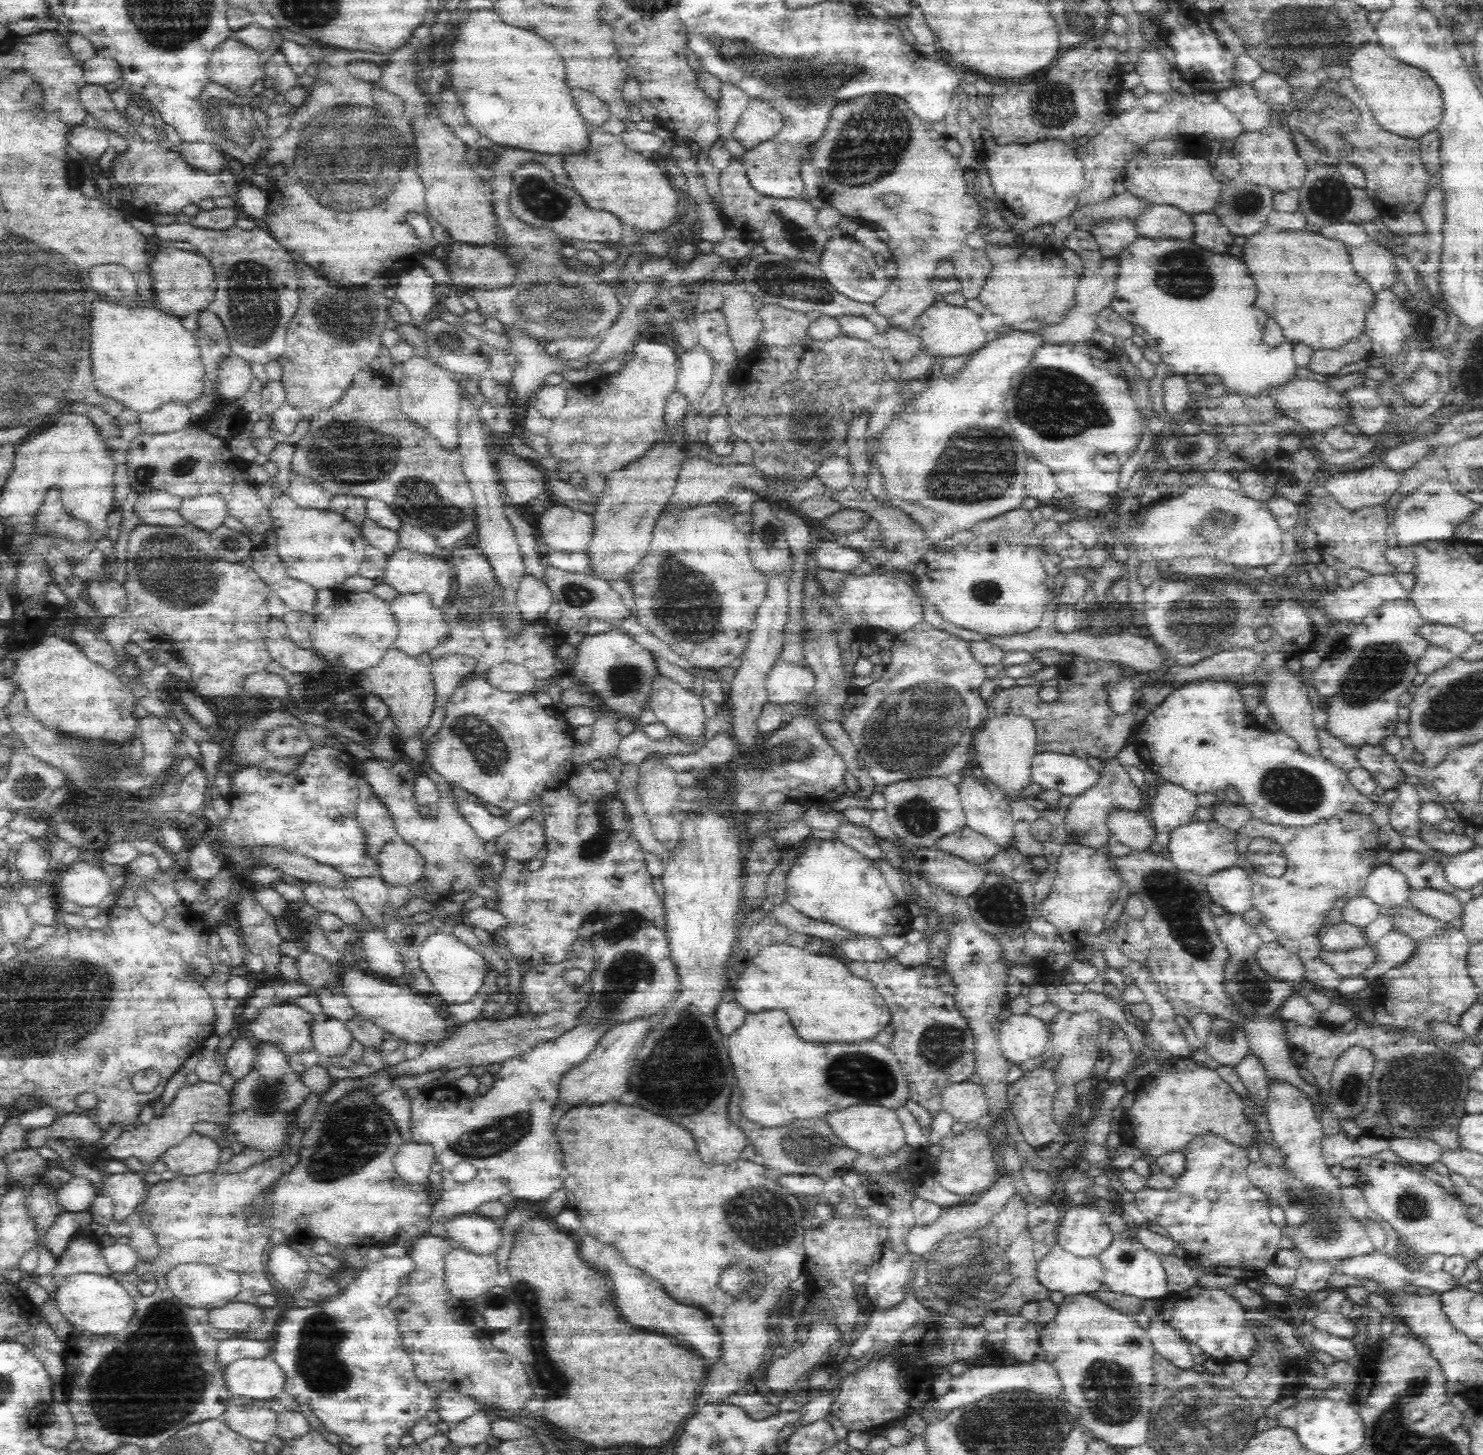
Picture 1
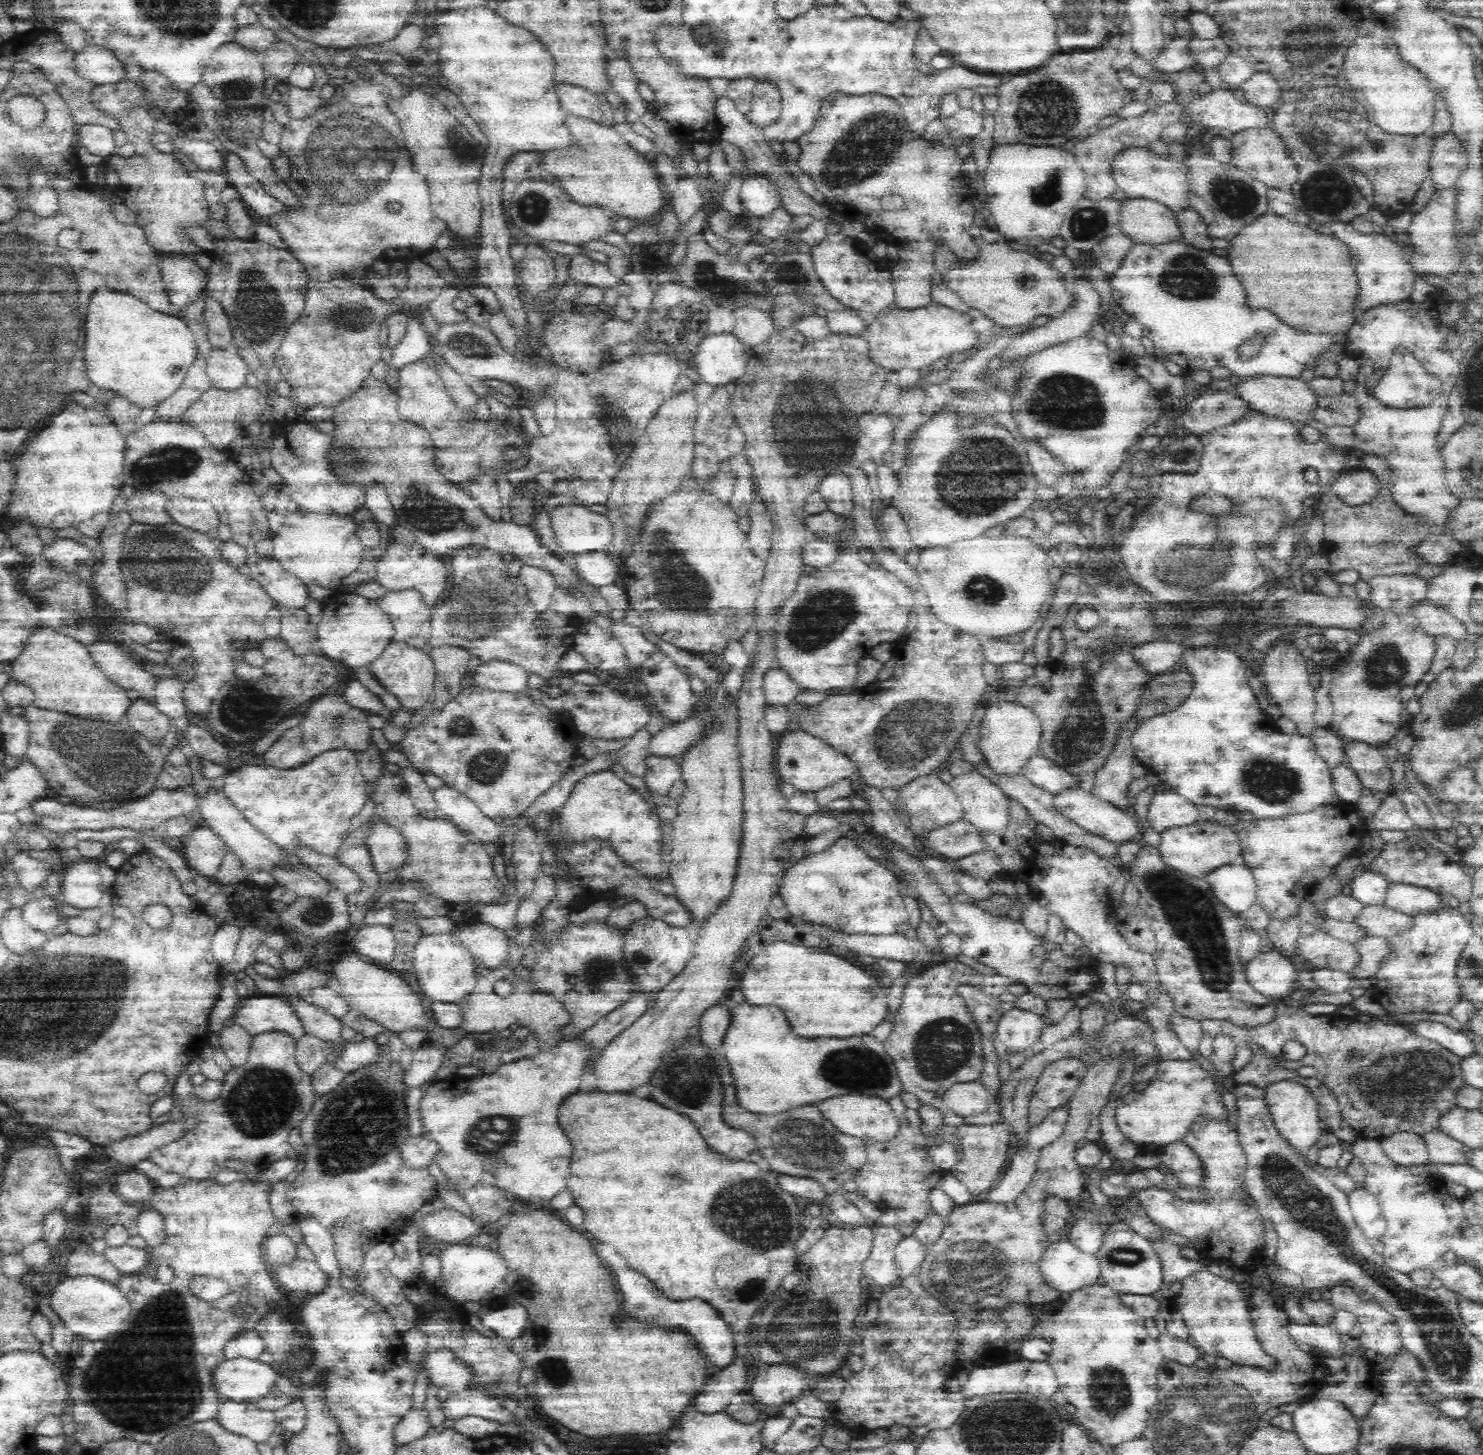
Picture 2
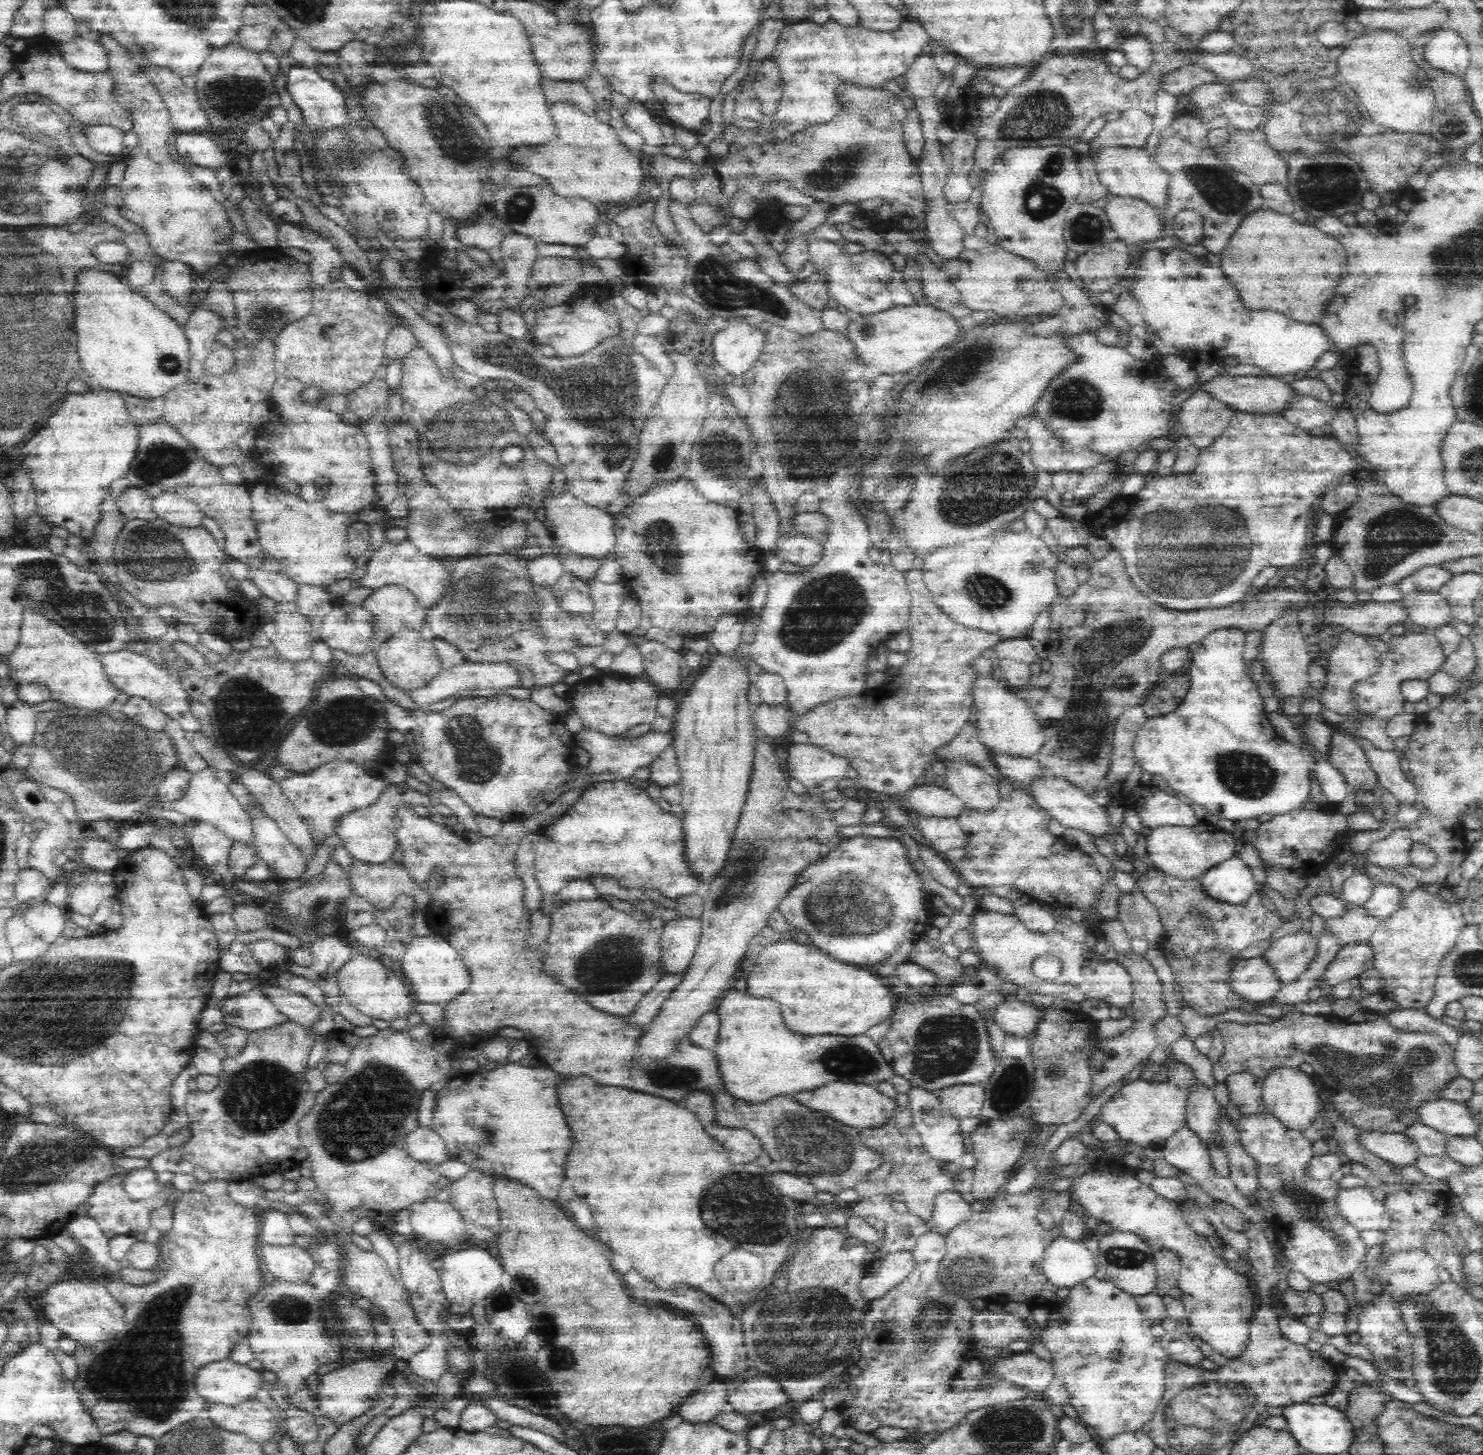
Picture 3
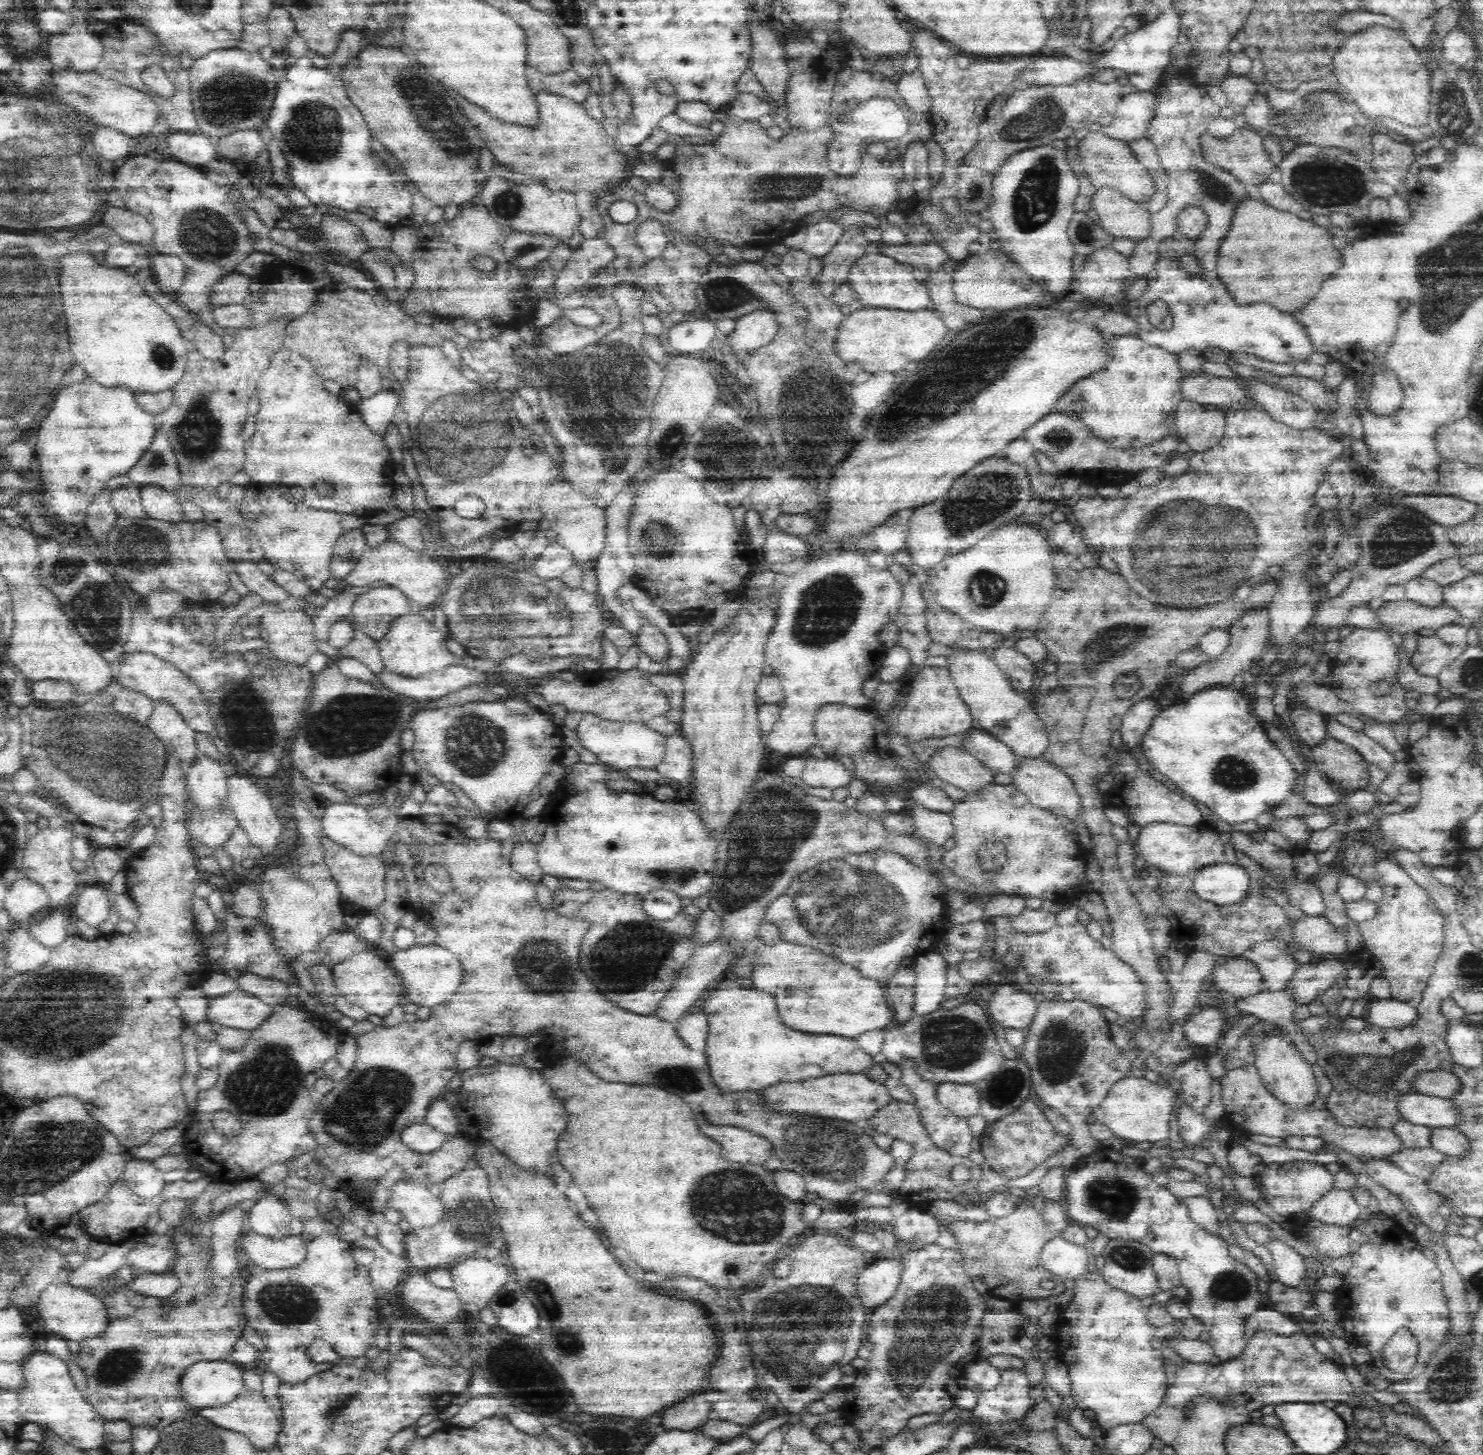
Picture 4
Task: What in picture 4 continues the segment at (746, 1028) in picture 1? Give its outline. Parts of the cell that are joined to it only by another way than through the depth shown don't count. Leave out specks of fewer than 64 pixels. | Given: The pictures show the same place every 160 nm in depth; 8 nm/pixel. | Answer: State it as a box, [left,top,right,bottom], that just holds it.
[697,986,878,1095]

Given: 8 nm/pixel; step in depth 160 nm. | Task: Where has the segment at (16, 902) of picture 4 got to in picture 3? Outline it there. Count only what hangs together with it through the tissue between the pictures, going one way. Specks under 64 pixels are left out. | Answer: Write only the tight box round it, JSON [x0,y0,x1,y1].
[13,868,51,904]

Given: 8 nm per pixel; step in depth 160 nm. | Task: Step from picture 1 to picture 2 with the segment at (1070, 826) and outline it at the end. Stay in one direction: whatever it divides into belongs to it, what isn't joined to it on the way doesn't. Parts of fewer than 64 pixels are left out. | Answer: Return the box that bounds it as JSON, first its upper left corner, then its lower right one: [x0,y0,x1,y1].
[1090,715,1138,812]

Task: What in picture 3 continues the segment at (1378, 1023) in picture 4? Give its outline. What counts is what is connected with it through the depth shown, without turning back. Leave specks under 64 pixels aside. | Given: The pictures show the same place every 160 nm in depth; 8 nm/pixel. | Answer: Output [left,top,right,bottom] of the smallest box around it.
[1379,1009,1460,1048]

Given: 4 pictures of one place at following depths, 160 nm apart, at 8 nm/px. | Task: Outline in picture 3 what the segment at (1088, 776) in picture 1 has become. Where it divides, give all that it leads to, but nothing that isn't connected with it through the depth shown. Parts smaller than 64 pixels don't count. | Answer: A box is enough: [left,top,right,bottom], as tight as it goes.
[990,751,1045,784]

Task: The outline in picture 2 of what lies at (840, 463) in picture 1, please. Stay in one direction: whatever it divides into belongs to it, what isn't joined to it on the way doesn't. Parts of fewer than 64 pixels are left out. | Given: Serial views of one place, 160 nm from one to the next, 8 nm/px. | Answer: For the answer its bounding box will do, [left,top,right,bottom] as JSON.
[771,470,914,692]

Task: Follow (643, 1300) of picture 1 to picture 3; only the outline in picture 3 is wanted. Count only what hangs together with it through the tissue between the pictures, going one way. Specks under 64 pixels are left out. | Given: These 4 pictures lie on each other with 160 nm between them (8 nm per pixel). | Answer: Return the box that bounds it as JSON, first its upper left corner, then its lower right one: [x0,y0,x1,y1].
[626,1270,748,1380]

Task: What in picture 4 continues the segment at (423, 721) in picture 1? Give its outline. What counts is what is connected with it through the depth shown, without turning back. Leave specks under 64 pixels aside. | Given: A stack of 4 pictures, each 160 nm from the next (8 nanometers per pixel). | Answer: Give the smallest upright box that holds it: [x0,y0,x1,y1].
[377,610,498,678]

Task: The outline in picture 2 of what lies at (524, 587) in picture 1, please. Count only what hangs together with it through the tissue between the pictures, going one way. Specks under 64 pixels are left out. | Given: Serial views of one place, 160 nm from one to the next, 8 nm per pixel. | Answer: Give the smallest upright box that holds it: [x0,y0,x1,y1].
[519,565,558,614]

